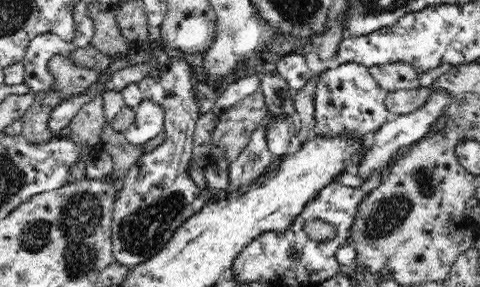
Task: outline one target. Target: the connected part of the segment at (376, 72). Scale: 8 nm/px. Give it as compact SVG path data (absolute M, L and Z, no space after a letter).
M388 63L370 67L375 81L387 91L408 90L420 87L421 74L408 63Z

